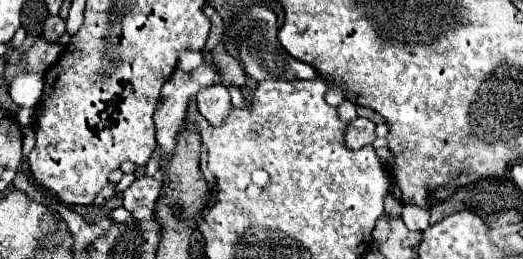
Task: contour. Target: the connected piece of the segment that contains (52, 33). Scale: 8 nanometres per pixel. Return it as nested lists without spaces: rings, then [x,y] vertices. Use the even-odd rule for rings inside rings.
[[[48,16],[44,22],[46,40],[58,40],[62,34],[66,34],[66,20],[60,16]]]

